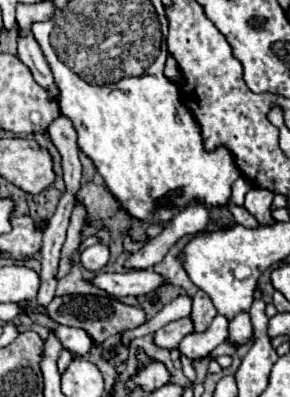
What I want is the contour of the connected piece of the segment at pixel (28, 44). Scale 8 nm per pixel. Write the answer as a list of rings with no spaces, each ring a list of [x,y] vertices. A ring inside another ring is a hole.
[[[27,36],[27,38],[19,38],[17,42],[19,42],[19,60],[31,70],[35,82],[49,92],[49,98],[59,102],[59,90],[55,86],[51,68],[47,66],[47,60],[43,58],[43,52],[41,52],[37,40]]]

